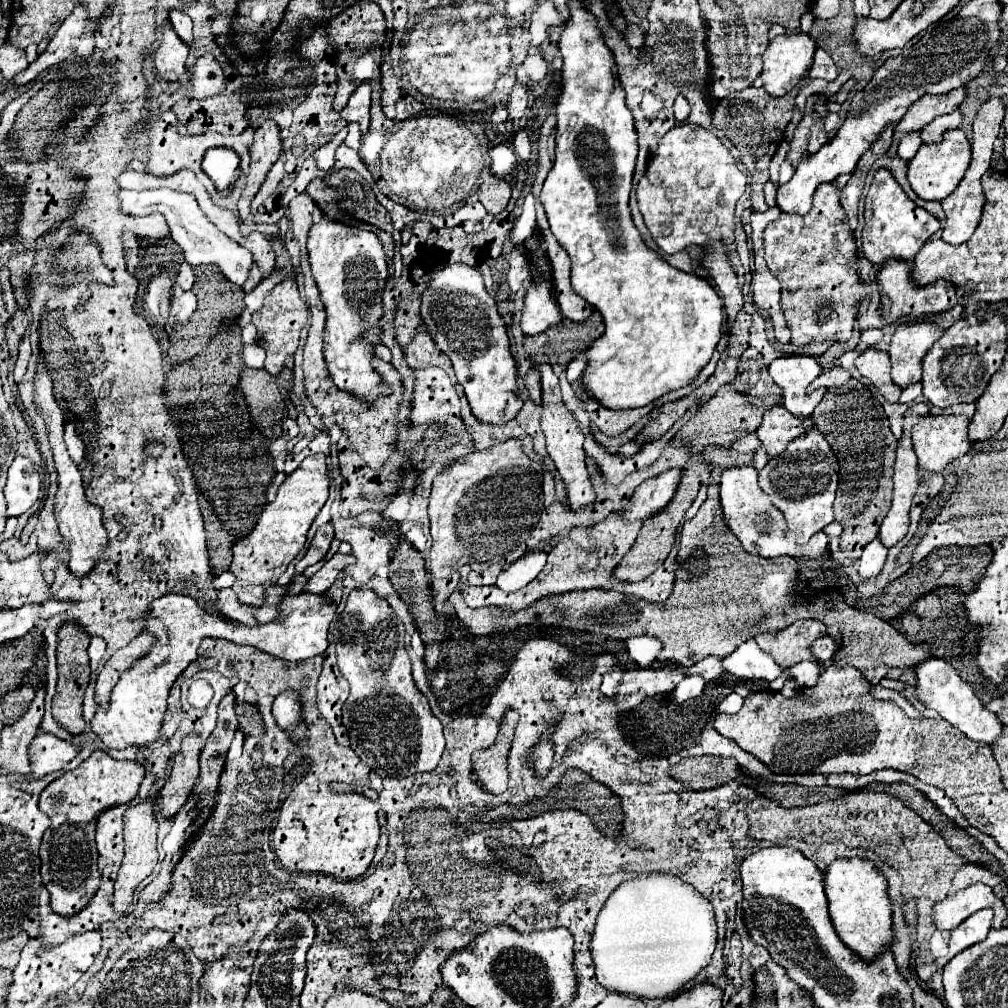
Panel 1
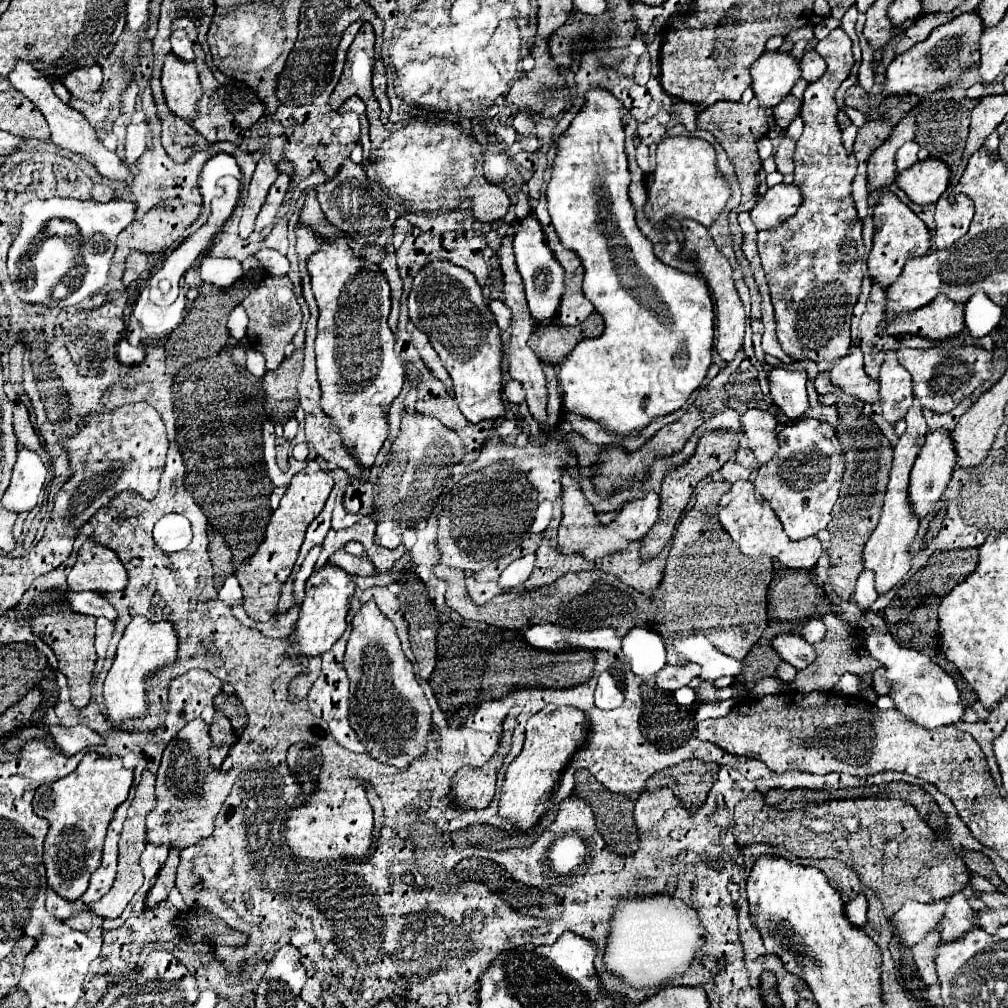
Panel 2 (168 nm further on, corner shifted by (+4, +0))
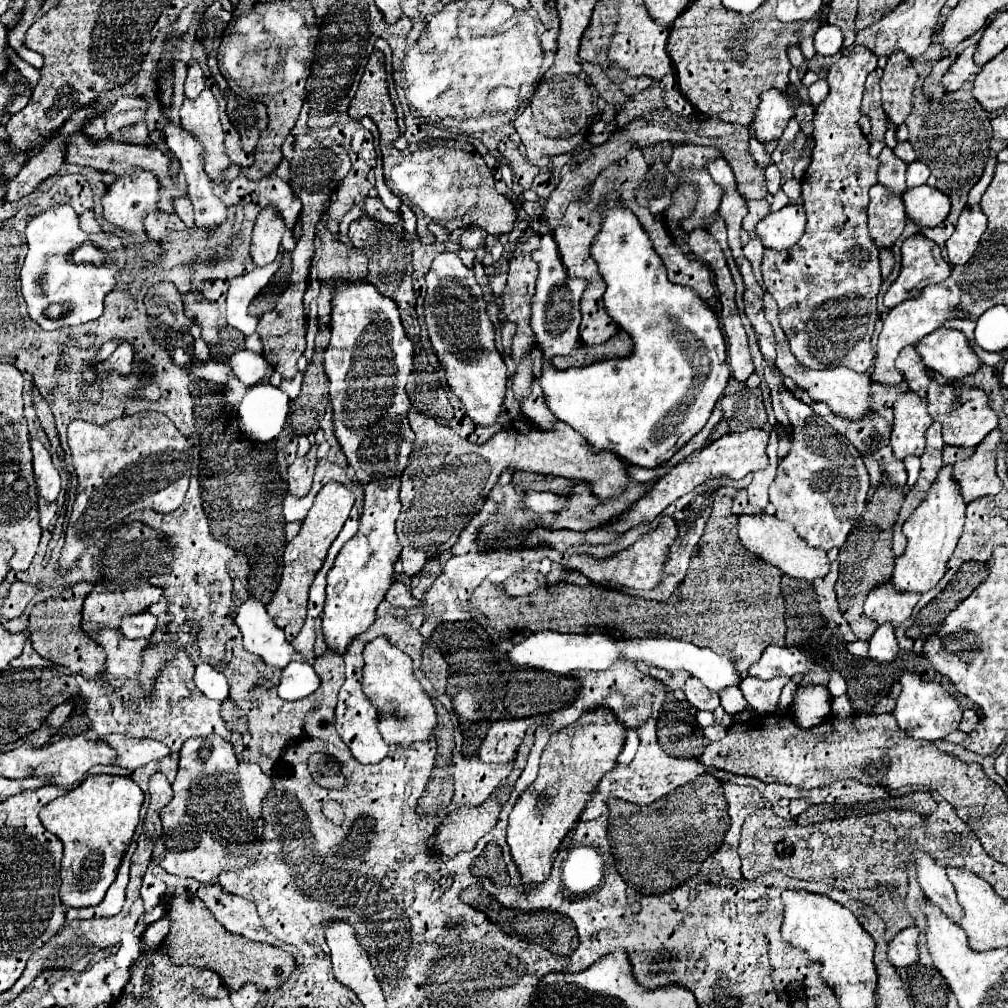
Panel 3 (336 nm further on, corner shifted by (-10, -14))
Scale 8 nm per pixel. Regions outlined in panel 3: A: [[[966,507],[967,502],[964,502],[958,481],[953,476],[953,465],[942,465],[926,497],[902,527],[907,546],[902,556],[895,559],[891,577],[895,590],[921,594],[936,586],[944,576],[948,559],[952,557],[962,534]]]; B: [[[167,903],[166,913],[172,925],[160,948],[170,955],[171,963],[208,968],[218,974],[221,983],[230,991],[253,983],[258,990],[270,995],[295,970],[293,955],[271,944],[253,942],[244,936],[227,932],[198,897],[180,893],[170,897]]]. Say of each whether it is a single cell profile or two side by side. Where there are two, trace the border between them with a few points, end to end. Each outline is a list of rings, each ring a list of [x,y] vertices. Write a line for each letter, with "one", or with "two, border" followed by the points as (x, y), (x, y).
A: one
B: one

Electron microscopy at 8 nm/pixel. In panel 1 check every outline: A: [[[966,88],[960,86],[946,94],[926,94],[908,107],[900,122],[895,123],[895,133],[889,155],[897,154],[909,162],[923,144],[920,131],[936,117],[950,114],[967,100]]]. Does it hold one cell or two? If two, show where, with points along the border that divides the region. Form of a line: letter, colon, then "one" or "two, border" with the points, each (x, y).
A: two, border (919, 131), (906, 131), (898, 140), (896, 153)

